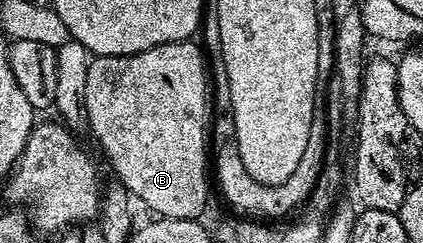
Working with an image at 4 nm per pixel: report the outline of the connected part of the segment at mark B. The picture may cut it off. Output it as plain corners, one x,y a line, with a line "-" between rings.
181,40
171,44
161,44
131,56
94,56
88,66
88,79
84,85
84,106
86,107
89,135
94,135
95,142
102,147
102,152
106,155
111,170
118,175
115,176
117,183
123,184
139,205
140,203
147,204
155,212
153,215
163,220
198,220
201,212
206,208
210,188
212,192
212,184
208,179
208,156
206,160
206,70
208,74
208,60
203,49
197,43
195,44
190,40

